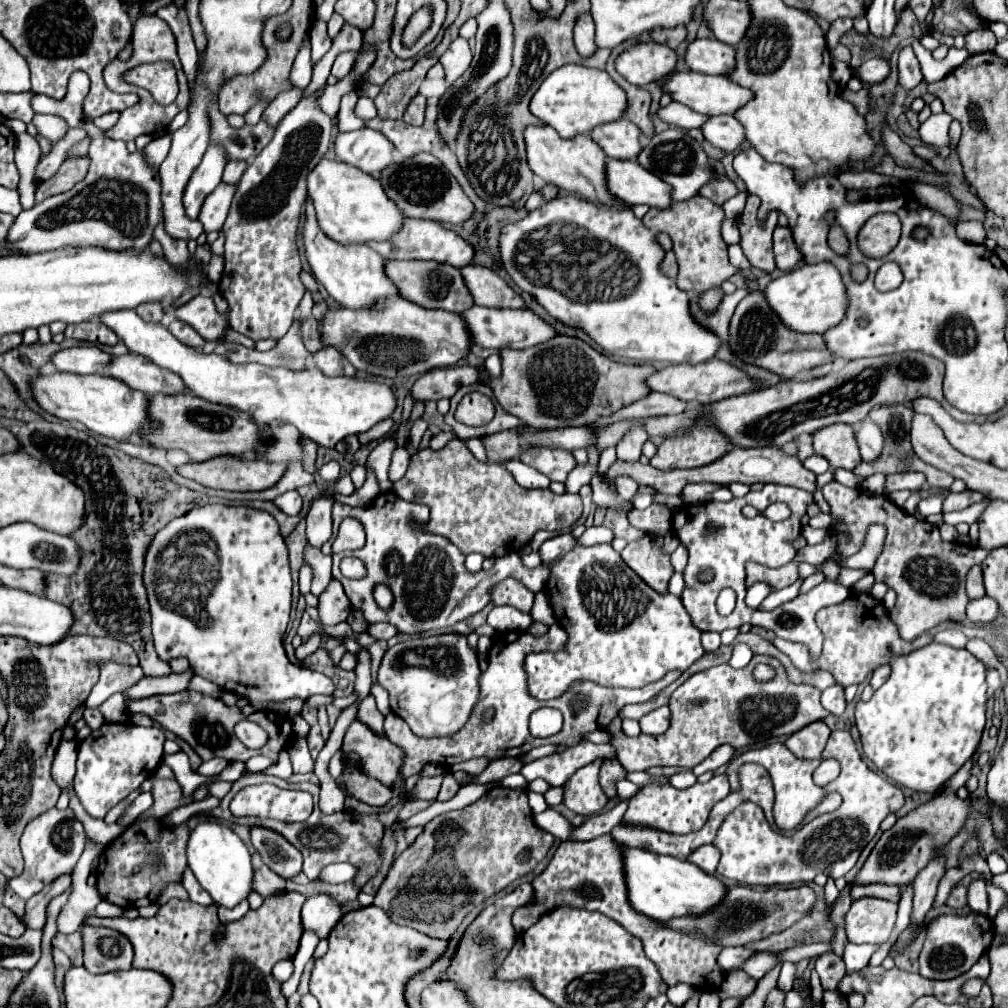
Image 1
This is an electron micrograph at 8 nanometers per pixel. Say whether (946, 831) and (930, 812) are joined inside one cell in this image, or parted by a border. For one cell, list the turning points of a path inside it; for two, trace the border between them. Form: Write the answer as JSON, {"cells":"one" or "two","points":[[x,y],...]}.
{"cells":"one","points":[[936,822]]}

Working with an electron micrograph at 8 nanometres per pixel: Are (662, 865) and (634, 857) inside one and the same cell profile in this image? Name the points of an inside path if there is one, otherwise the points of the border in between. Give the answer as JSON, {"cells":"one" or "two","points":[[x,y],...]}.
{"cells":"one","points":[[661,868]]}

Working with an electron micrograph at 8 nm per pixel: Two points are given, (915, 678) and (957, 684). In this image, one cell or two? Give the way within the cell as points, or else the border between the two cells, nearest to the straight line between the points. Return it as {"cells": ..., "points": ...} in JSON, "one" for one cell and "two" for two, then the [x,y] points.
{"cells":"one","points":[[935,678]]}

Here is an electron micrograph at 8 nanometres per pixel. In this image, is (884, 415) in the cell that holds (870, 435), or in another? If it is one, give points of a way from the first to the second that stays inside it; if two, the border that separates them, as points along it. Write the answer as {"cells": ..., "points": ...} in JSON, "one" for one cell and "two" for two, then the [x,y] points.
{"cells":"two","points":[[861,460],[866,461],[866,463],[874,463],[876,459],[879,459],[884,444],[884,438],[881,429],[868,417]]}

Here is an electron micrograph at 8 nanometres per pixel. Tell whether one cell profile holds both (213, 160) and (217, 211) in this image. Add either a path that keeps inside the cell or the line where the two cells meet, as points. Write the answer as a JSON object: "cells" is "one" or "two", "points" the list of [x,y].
{"cells":"two","points":[[198,220],[207,196],[210,196],[215,191],[215,188],[222,183]]}

